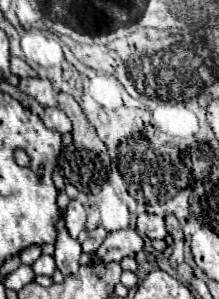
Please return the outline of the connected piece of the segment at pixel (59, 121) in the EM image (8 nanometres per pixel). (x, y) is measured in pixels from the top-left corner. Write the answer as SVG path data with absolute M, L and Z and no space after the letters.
M46 108L46 112L44 112L44 124L50 130L56 130L60 134L72 132L72 122L68 120L68 116L60 108Z

